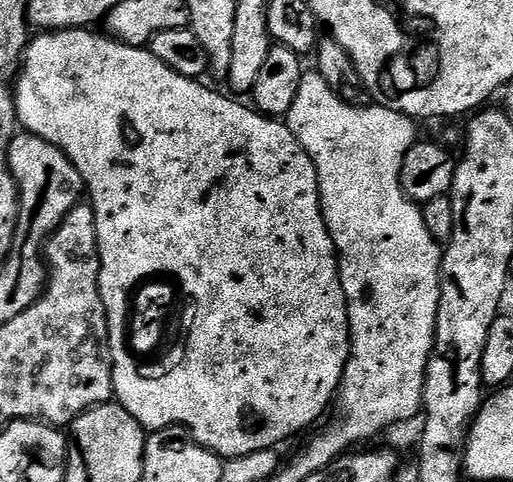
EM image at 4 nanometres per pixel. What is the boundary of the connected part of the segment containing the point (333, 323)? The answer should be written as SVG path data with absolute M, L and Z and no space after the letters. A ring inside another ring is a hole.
M88 28L40 32L29 41L20 76L16 80L16 111L21 127L27 133L63 150L74 168L78 168L87 197L92 197L90 205L96 213L98 232L96 246L100 250L100 295L108 313L115 401L124 406L145 431L182 426L199 446L205 446L224 460L279 447L279 442L302 433L307 426L315 427L324 409L333 405L352 351L352 333L348 331L348 301L340 279L336 245L326 228L324 213L320 211L320 185L314 160L310 160L306 148L302 148L292 129L283 121L269 118L251 105L243 106L240 103L243 101L227 93L219 94L203 86L203 81L174 72L162 64L162 60L158 60L151 49L128 46L104 32L92 33L96 32ZM171 282L176 290L172 290ZM147 290L164 302L181 302L184 311L160 314L157 318L136 318L136 310L144 314L152 306L150 299L140 298ZM156 330L160 330L161 340L168 342L161 348L160 354L152 354ZM195 330L196 338L188 338Z

